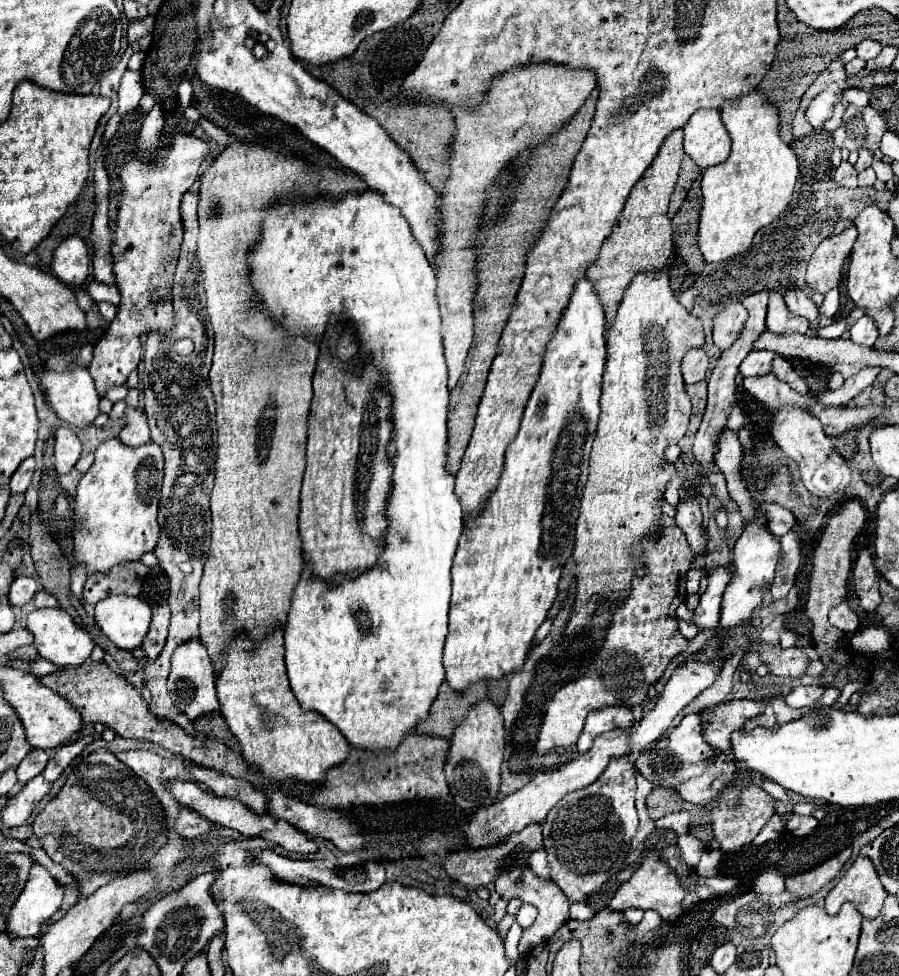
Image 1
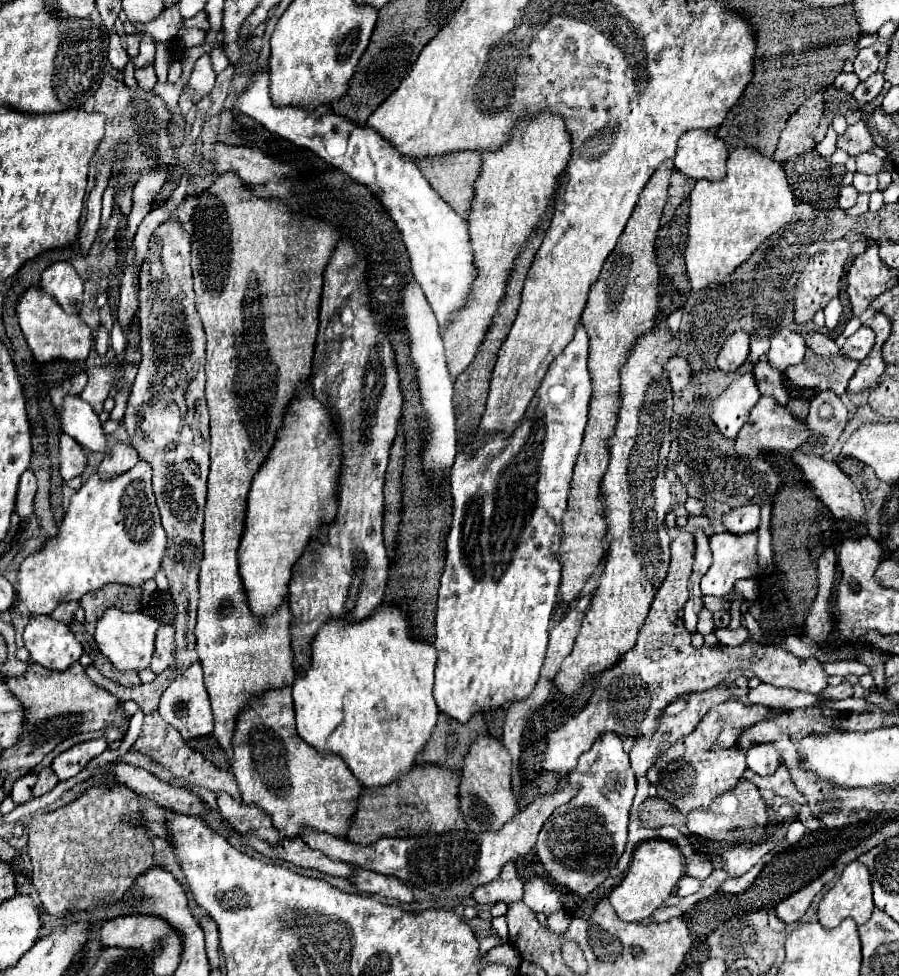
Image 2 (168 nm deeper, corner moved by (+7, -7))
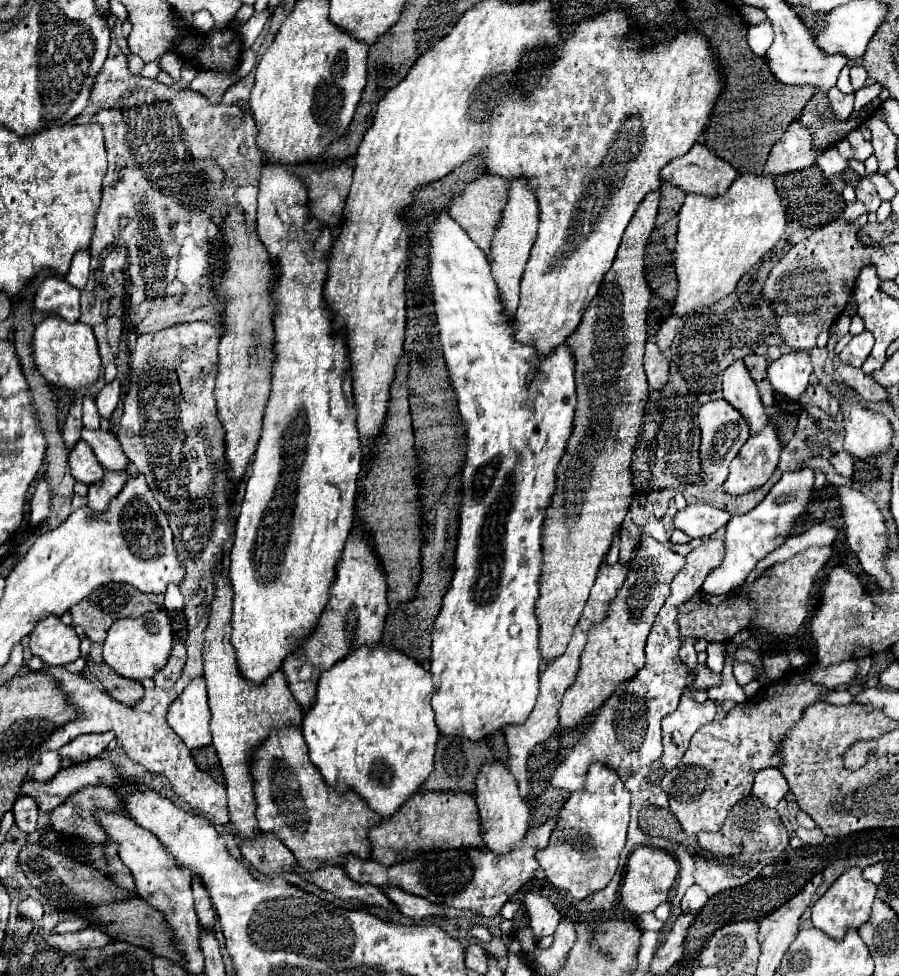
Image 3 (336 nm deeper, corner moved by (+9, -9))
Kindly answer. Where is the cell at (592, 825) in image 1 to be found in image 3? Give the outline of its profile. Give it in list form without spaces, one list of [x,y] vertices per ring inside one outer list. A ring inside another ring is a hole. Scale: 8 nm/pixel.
[[[596,762],[590,764],[586,772],[584,790],[572,792],[564,806],[568,806],[568,810],[564,810],[564,818],[560,810],[560,822],[550,844],[536,852],[536,860],[548,882],[582,900],[602,890],[616,872],[630,822],[630,792],[624,788],[624,780],[618,772]]]

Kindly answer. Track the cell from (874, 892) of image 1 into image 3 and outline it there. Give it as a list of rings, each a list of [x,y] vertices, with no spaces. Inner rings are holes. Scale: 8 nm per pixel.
[[[858,866],[846,870],[830,888],[828,892],[812,906],[812,924],[826,932],[830,938],[840,940],[848,928],[860,928],[870,918],[870,908],[876,898],[876,886],[862,876]]]

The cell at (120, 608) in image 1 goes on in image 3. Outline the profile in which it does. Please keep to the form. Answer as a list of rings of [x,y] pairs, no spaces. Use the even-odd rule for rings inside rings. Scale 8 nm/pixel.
[[[162,610],[138,618],[116,620],[116,624],[112,624],[112,628],[106,634],[102,658],[116,674],[124,678],[142,680],[142,678],[152,678],[156,670],[160,670],[166,664],[170,648],[172,648],[172,626],[170,618]]]

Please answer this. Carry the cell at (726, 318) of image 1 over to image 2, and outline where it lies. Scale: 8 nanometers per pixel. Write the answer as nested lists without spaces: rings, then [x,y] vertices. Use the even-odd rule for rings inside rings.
[[[746,332],[730,334],[726,344],[722,346],[722,350],[718,354],[718,368],[724,374],[738,372],[746,364],[748,352],[750,352],[750,338],[748,338],[748,334]]]

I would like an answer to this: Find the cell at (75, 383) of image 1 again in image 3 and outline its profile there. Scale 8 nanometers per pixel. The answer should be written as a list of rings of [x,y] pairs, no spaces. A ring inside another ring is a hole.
[[[82,426],[82,440],[92,448],[92,452],[98,456],[98,462],[102,468],[108,470],[126,470],[128,458],[120,448],[120,442],[112,432],[106,430],[90,430]]]

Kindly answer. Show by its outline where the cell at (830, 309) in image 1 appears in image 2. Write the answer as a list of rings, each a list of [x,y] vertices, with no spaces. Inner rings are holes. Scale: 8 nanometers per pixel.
[[[834,298],[826,308],[824,308],[824,316],[826,316],[826,328],[834,330],[840,316],[842,316],[842,302],[838,298]]]

